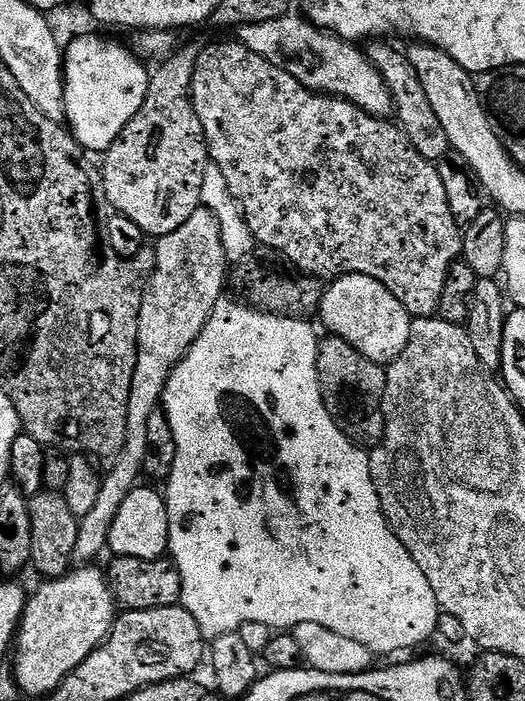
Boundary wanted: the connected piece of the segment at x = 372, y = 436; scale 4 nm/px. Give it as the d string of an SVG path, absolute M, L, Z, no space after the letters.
M328 334L316 345L316 369L318 386L330 418L354 444L375 446L384 438L384 410L381 397L384 395L386 378L385 365L370 362L350 342Z

